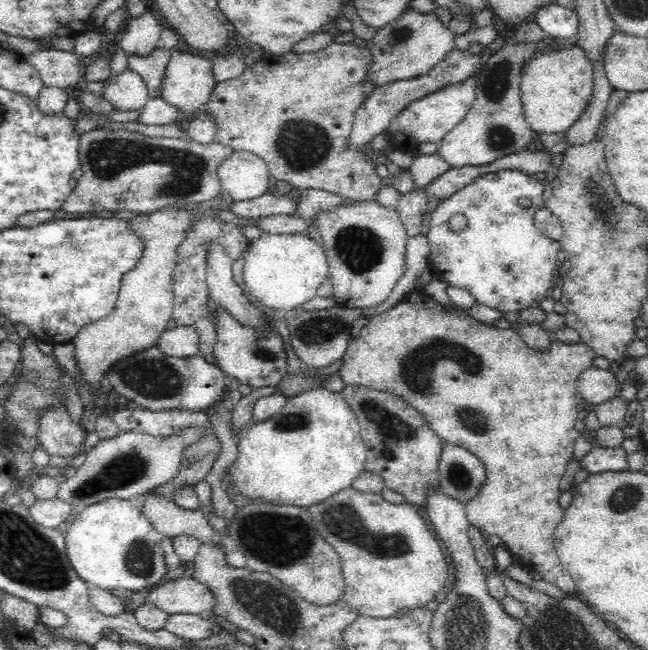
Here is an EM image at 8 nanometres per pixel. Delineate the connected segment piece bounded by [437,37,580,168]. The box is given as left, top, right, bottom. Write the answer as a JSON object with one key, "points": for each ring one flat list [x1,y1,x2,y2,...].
{"points":[[553,37,534,41,509,40,480,62,474,70,476,98,466,116,439,142,438,156,452,168,482,166,498,158,512,156,530,148,534,132,526,120,519,82,522,68,540,52,558,52,567,46,579,46,576,40,562,40]]}

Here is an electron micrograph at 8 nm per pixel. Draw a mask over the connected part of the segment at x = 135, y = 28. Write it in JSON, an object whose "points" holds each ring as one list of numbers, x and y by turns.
{"points":[[144,12,141,16,128,22,120,46,128,54,150,54,160,38,163,27,161,23,150,13]]}

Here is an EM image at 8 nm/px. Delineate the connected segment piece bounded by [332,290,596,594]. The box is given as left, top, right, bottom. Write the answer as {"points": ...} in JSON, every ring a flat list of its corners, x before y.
{"points":[[414,290,403,296,400,302,388,308,386,312,371,317,370,321,360,329,359,334,352,338,348,349,346,349,346,354,344,354,344,357,335,365,332,371,337,373,346,385,362,386,370,390,388,392,400,397,425,418,430,429,440,437,440,440,451,445,464,447,476,455,482,461,483,466,485,466,486,484,483,484,482,490,465,504,465,511,470,525,480,531,484,530,486,534,500,536,506,548,512,552,512,556,515,556,513,563,521,564,521,566,530,571,540,572,544,581,553,584,565,594,572,594,576,591,574,590,574,579,568,574,566,569,562,568,553,546,553,540,556,527,564,516,564,509,558,505,558,497,561,494,559,485,566,472,566,465,570,462,570,459,574,458,574,441,579,436,578,432,574,430,574,425,578,419,579,409,583,407,583,404,579,398,577,381,582,372,593,366,595,358,596,354,586,344,565,344,553,337,549,348,545,351,530,349,516,331,510,328,501,328,500,326,493,327,491,324,482,324,471,316,448,310,446,306,438,303,438,300,432,299,430,295,427,295,425,290]]}

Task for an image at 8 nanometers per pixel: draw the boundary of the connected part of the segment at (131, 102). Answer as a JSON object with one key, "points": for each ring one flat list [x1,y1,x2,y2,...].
{"points":[[126,69,103,87,101,97,116,110,139,110,150,99,146,83,136,72]]}

